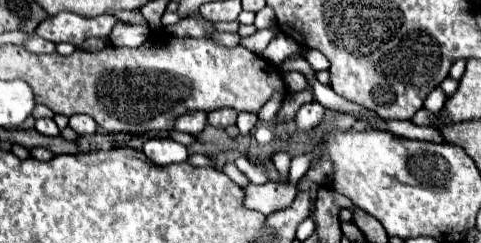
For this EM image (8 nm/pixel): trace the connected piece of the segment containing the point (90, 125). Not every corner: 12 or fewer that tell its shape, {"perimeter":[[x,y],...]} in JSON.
{"perimeter":[[90,115],[70,117],[70,127],[78,135],[96,133]]}

